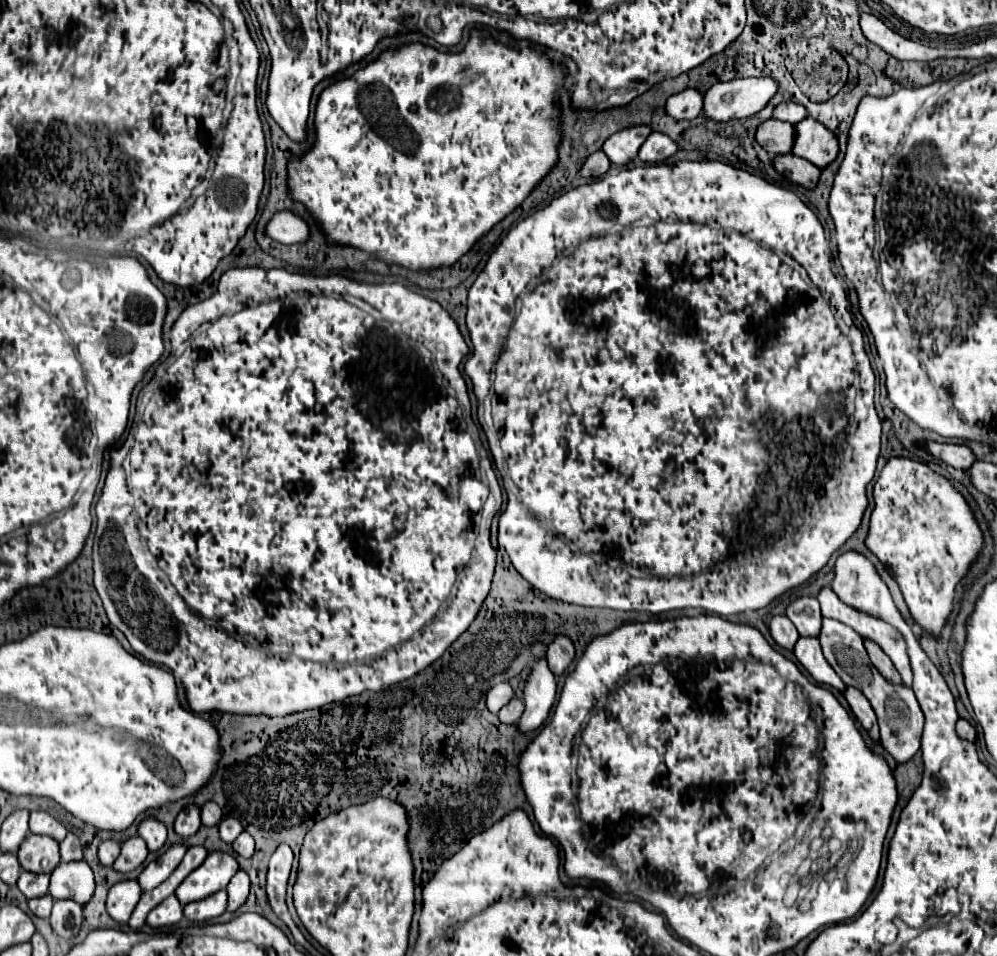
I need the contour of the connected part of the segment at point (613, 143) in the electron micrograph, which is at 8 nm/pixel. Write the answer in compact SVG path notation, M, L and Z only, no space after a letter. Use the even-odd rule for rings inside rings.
M631 126L625 128L621 132L615 132L613 136L609 136L603 144L605 154L609 156L609 160L613 164L625 166L631 160L635 160L641 144L647 140L647 136L651 134L649 126Z

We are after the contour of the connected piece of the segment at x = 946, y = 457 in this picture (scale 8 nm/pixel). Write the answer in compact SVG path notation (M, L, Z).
M927 442L925 444L927 450L935 456L941 458L945 464L953 466L953 468L961 468L961 470L969 470L969 466L973 466L973 462L977 460L973 450L965 444L939 444L939 442Z

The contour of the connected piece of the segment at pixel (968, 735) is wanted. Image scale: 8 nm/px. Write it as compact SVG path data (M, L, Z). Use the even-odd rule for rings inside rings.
M967 720L957 722L957 734L967 742L975 742L975 728Z

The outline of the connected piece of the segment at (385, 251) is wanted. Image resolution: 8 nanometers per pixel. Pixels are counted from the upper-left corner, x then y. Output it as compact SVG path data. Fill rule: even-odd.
M477 28L469 30L469 42L459 54L445 54L439 52L437 48L417 44L417 42L407 44L403 48L395 48L391 52L389 50L381 52L379 58L367 62L353 76L335 80L319 94L315 106L315 122L313 122L315 144L303 156L291 156L287 162L289 198L305 206L309 216L317 222L319 230L325 234L327 244L353 246L373 254L377 260L389 266L397 264L415 272L453 266L463 254L467 254L473 248L473 244L481 236L485 236L497 222L501 222L507 214L511 214L517 206L521 206L523 200L537 188L537 184L541 184L541 178L549 174L549 168L555 166L555 158L559 156L557 148L561 140L561 132L557 130L557 126L561 126L561 108L557 102L557 92L567 76L569 76L567 66L557 64L547 54L537 52L535 48L527 48L527 50L511 48L501 40L495 40L491 32L477 30Z

